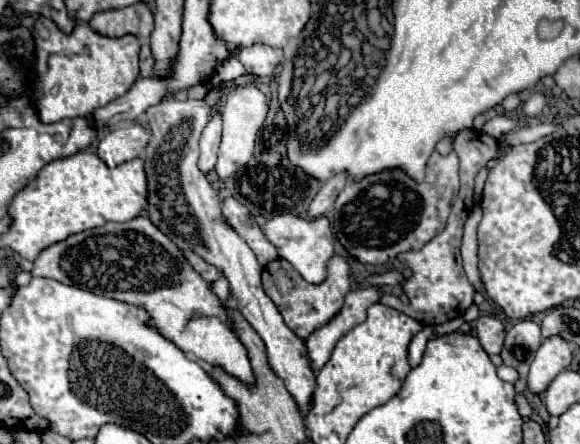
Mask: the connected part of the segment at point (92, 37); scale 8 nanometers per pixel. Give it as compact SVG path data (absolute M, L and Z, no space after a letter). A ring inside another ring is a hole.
M38 18L34 28L34 78L28 88L32 104L38 108L38 118L44 124L54 124L64 118L80 118L106 106L114 98L128 92L138 78L140 42L136 36L108 40L96 36L86 22L80 22L72 36L62 34L48 18Z

